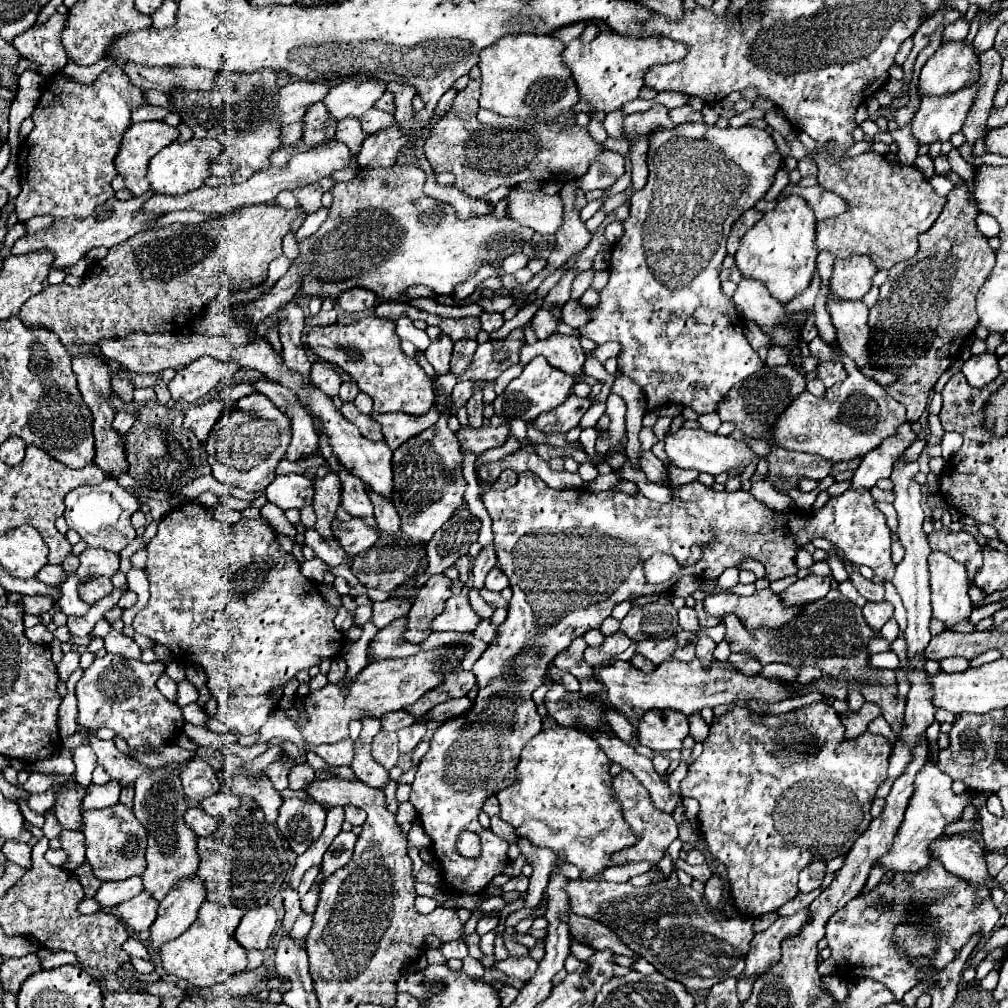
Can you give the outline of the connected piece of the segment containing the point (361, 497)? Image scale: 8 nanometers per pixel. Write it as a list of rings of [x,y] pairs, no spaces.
[[[345,470],[339,472],[339,476],[341,476],[341,482],[343,482],[343,494],[341,494],[343,500],[341,500],[341,506],[351,516],[363,518],[369,528],[377,530],[377,524],[375,524],[375,518],[373,518],[373,504],[369,500],[365,484],[357,476],[351,476]]]

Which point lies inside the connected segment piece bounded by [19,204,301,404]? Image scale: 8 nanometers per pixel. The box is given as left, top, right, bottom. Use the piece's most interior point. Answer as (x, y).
(153, 282)

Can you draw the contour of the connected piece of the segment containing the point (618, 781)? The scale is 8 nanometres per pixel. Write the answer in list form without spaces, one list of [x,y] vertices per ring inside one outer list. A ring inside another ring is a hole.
[[[623,770],[621,774],[617,774],[613,778],[613,790],[617,800],[621,800],[623,804],[623,816],[629,822],[629,826],[633,828],[633,832],[639,836],[639,842],[623,852],[613,854],[613,862],[615,864],[629,864],[629,862],[641,862],[641,860],[649,860],[653,864],[653,868],[657,868],[657,862],[661,860],[663,852],[669,848],[669,844],[677,838],[677,822],[673,820],[671,814],[661,812],[659,808],[653,806],[649,792],[639,784],[639,780],[629,772]]]

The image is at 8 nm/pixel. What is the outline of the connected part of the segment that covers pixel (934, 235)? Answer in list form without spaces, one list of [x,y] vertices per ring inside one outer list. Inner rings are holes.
[[[965,182],[955,184],[935,224],[919,236],[919,250],[913,260],[903,260],[889,270],[877,306],[871,308],[869,326],[873,328],[873,340],[869,340],[869,352],[877,366],[901,376],[885,392],[905,404],[909,422],[919,420],[925,412],[929,392],[941,374],[961,356],[965,342],[979,322],[975,296],[993,270],[995,250],[977,230],[977,214],[979,210],[973,196],[969,196],[969,186]]]

